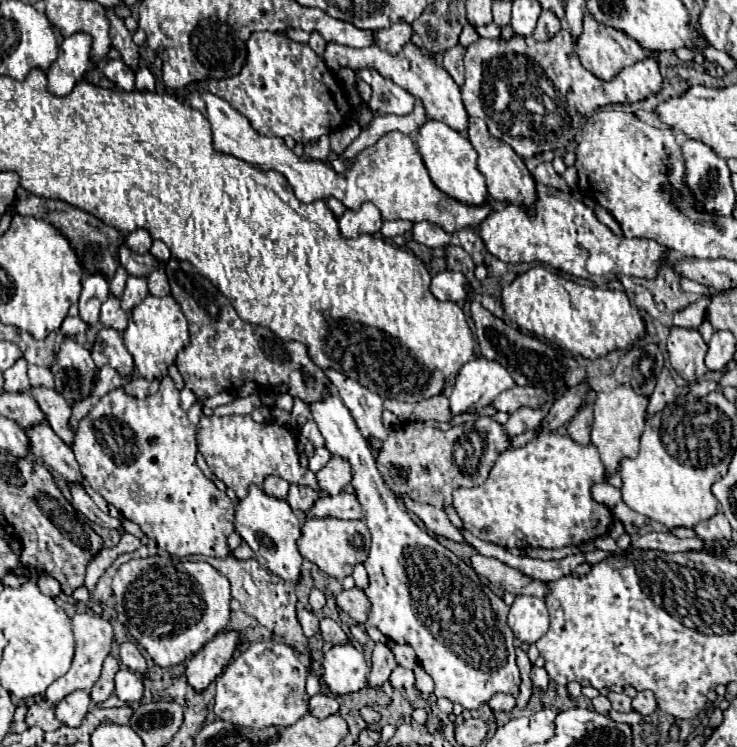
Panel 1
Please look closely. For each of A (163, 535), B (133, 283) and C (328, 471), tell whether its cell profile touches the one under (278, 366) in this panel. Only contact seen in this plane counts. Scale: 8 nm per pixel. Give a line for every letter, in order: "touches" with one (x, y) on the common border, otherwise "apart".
A: touches (190, 419)
B: touches (137, 276)
C: apart

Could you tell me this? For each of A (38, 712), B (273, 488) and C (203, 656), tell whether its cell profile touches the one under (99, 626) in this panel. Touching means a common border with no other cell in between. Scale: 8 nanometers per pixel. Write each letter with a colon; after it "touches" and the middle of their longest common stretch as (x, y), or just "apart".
A: touches (47, 703)
B: apart
C: apart

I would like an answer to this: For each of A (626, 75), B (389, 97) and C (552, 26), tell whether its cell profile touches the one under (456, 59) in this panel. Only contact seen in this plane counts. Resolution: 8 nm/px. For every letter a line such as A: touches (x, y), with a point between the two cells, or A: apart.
A: touches (464, 67)
B: apart
C: apart

